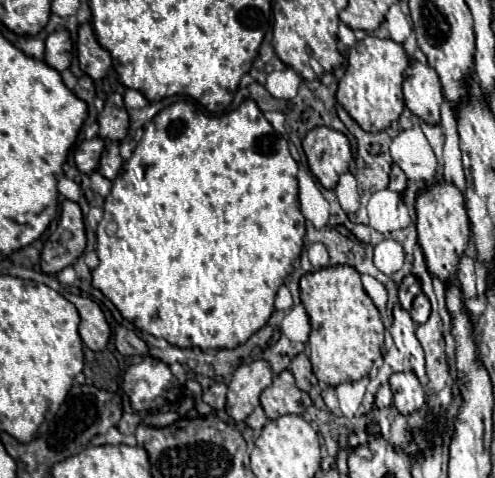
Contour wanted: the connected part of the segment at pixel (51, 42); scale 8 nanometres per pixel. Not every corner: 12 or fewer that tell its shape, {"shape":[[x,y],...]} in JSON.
{"shape":[[67,29],[47,37],[45,61],[65,71],[73,59],[73,41]]}

